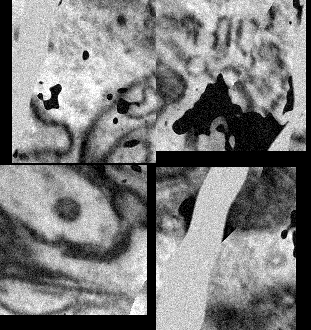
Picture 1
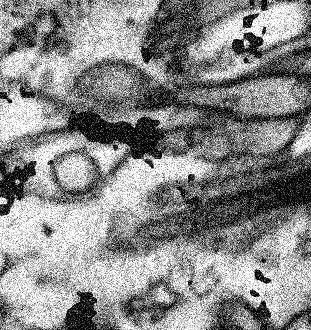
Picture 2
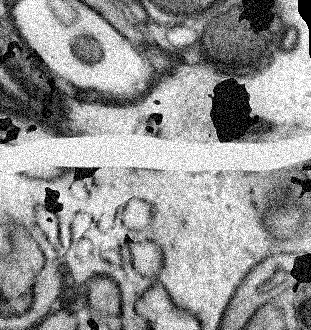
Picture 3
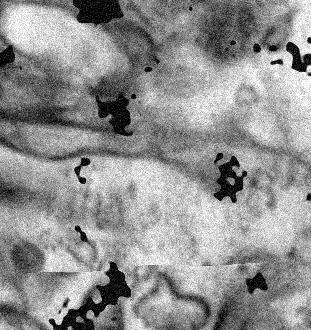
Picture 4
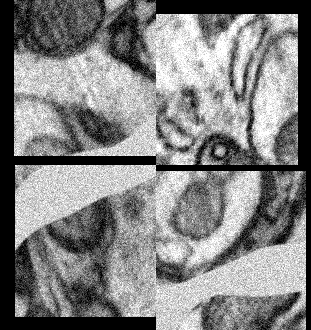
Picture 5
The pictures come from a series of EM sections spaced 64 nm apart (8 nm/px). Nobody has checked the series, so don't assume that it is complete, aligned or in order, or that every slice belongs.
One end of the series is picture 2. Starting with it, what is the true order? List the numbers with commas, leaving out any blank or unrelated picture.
2, 4, 1, 3, 5

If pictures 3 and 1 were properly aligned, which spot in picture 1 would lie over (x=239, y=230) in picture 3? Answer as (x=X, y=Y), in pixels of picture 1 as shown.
(x=106, y=52)

